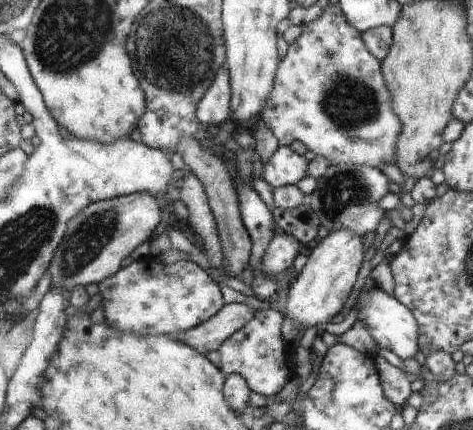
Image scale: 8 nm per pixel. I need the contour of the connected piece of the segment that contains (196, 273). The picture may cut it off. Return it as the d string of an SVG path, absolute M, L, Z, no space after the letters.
M145 252L117 275L102 281L99 288L106 322L123 333L144 336L183 333L208 320L224 304L220 287L195 262L165 265L158 256Z

